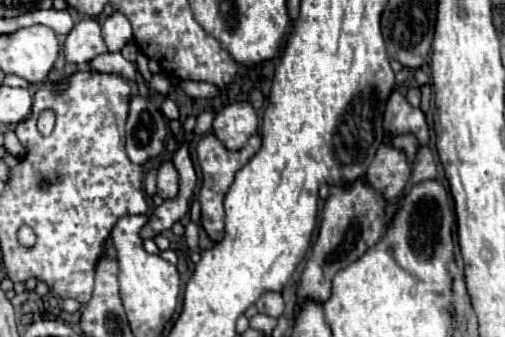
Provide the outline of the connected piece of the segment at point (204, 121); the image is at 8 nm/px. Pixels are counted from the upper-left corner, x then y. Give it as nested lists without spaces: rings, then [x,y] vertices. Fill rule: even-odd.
[[[201,112],[199,116],[197,116],[197,126],[195,126],[195,132],[197,134],[207,134],[209,130],[211,130],[211,126],[213,126],[213,120],[215,120],[215,112]]]

